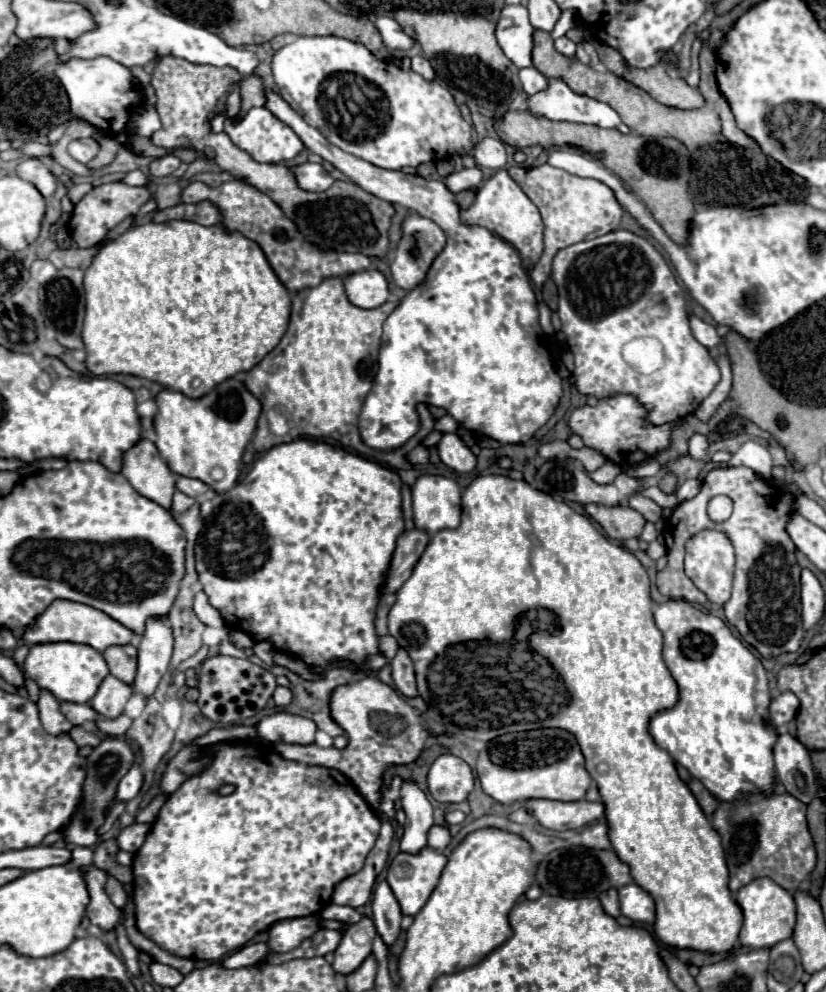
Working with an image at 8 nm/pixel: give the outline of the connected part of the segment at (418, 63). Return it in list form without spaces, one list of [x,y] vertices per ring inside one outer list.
[[[414,56],[412,58],[412,70],[418,72],[426,80],[434,80],[434,70],[432,70],[430,62],[426,58],[422,58],[422,56]]]

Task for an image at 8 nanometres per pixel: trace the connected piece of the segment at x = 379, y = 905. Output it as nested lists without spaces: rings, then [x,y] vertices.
[[[382,880],[374,890],[372,910],[374,910],[376,930],[384,938],[384,942],[390,946],[400,934],[402,910],[400,910],[400,904],[386,880]]]

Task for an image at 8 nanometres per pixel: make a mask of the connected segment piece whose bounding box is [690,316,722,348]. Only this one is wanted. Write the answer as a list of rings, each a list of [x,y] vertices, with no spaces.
[[[690,316],[690,324],[692,324],[694,338],[696,338],[702,346],[714,348],[714,346],[718,346],[718,344],[722,342],[722,338],[718,336],[718,332],[716,332],[716,328],[714,328],[712,324],[706,324],[706,322],[702,322],[702,320],[696,318],[696,316]]]

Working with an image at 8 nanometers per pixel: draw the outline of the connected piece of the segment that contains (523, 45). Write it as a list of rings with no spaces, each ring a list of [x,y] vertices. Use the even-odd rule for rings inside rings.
[[[504,6],[498,26],[496,38],[504,54],[518,66],[532,66],[532,34],[534,28],[528,20],[528,10],[524,6]]]

